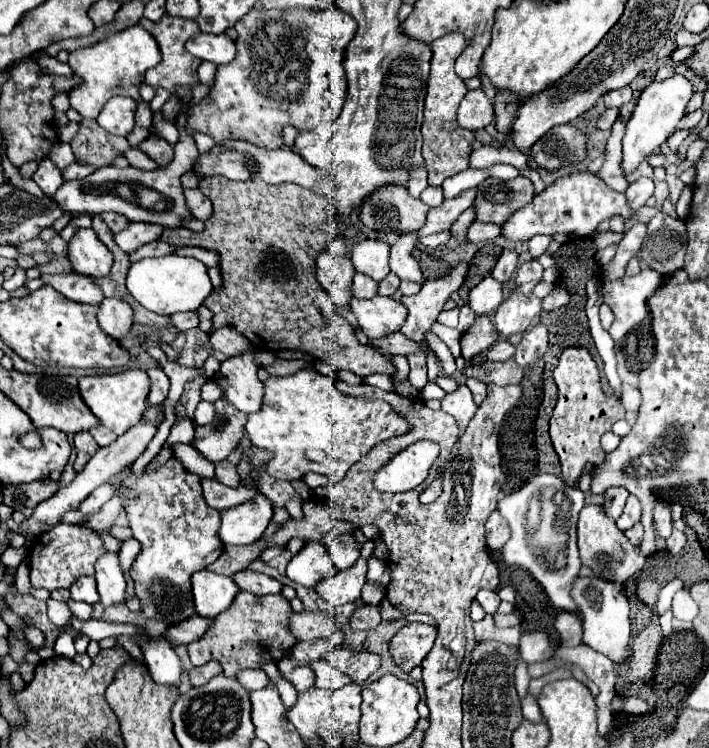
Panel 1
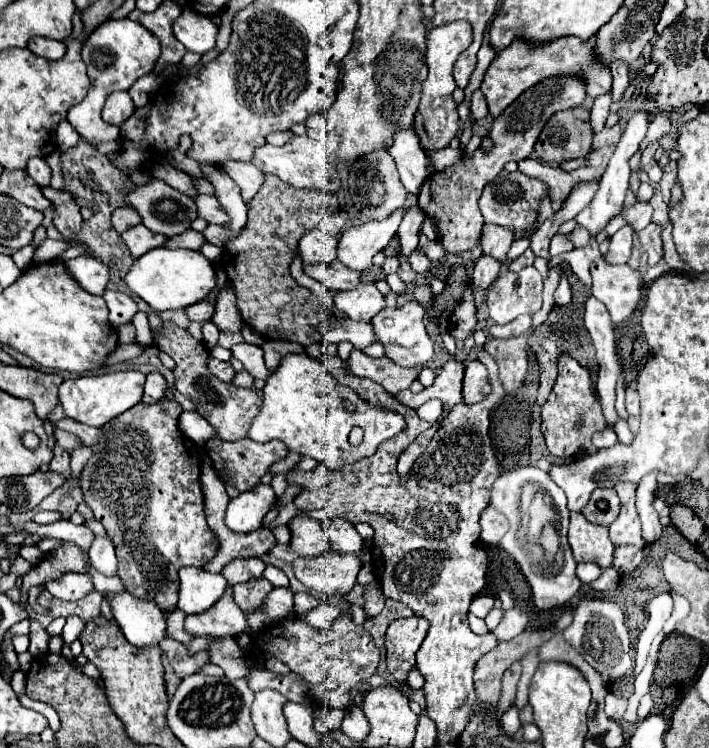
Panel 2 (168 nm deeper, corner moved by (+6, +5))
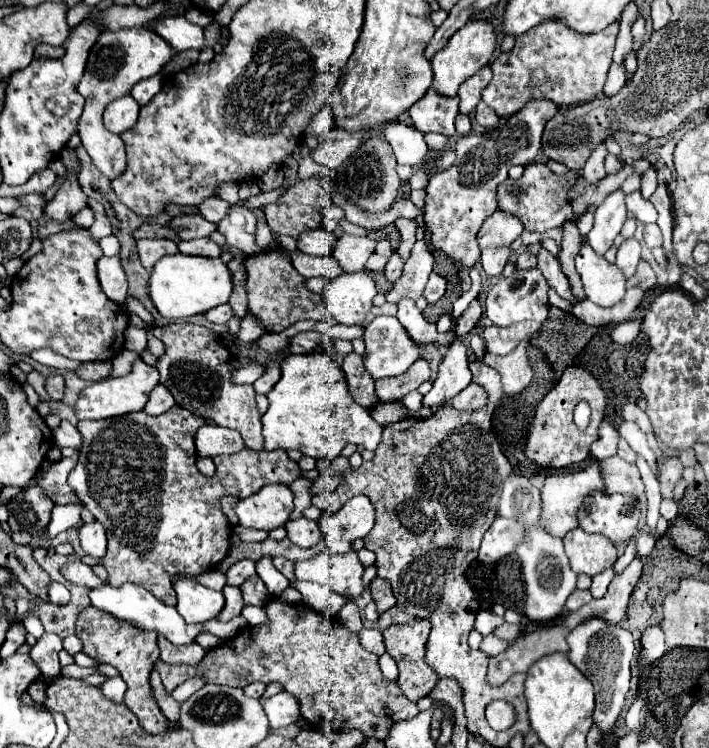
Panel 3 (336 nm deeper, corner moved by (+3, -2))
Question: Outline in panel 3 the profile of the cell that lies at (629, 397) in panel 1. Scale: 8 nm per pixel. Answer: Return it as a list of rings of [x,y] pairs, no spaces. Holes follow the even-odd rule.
[[[627,404],[627,406],[623,408],[623,418],[625,418],[625,420],[633,420],[633,422],[637,422],[639,428],[641,428],[643,432],[647,432],[647,434],[653,432],[649,418],[647,418],[647,414],[643,412],[643,408],[641,408],[639,404]]]

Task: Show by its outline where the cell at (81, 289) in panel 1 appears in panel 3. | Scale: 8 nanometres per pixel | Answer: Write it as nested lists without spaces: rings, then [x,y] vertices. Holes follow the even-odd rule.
[[[103,256],[97,262],[97,270],[99,270],[99,284],[107,294],[107,298],[111,298],[117,304],[123,304],[127,298],[127,276],[119,256]]]

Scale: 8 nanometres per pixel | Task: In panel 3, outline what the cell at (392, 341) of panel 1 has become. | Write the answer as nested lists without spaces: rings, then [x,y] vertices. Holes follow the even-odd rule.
[[[301,332],[291,338],[289,342],[289,352],[291,354],[309,354],[321,344],[321,334],[319,332]]]

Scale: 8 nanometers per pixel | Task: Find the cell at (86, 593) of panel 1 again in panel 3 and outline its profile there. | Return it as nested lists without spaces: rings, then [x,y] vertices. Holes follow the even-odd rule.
[[[51,582],[49,598],[51,598],[53,604],[67,604],[69,602],[69,590],[59,582]]]

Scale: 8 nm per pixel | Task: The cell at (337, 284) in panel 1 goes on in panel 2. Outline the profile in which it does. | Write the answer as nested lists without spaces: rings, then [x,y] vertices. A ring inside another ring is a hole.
[[[320,229],[308,231],[300,239],[300,257],[304,265],[318,265],[318,263],[334,263],[338,259],[336,255],[338,239],[322,233]]]

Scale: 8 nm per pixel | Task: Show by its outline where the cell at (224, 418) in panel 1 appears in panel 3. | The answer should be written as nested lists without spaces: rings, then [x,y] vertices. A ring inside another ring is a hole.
[[[167,324],[153,328],[153,334],[165,344],[165,354],[157,360],[161,374],[159,384],[173,394],[175,402],[197,412],[207,422],[239,430],[247,448],[263,450],[261,414],[255,404],[255,390],[247,384],[231,382],[231,374],[239,368],[239,362],[227,350],[219,334],[197,324]]]

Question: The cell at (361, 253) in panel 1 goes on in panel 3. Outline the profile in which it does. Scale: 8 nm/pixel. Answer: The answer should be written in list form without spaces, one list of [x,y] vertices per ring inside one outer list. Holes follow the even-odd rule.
[[[343,234],[333,246],[333,256],[343,272],[357,272],[365,268],[365,262],[373,250],[375,242],[371,238]]]

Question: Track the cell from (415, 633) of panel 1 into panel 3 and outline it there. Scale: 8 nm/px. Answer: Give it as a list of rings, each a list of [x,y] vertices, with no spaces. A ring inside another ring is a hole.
[[[415,620],[413,624],[393,624],[383,632],[385,650],[395,658],[395,662],[399,666],[397,682],[399,682],[403,694],[413,702],[427,696],[439,680],[435,670],[425,660],[425,642],[427,642],[427,636],[429,636],[429,628],[431,628],[431,624],[427,620]]]

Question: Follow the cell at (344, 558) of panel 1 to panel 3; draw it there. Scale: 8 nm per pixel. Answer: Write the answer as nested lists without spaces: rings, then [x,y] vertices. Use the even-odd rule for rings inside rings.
[[[355,496],[339,512],[325,516],[319,526],[331,552],[345,554],[351,542],[365,538],[375,524],[375,510],[367,496]]]

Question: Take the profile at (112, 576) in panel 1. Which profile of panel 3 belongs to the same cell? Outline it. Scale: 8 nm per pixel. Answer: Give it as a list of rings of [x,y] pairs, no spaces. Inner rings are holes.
[[[93,520],[93,522],[87,522],[87,524],[81,524],[79,526],[79,540],[81,540],[81,546],[83,550],[101,560],[105,556],[105,550],[107,550],[107,536],[105,536],[105,528],[101,526],[101,522]]]

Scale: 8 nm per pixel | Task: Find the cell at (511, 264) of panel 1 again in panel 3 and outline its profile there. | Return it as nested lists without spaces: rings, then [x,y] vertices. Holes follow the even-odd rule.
[[[495,210],[481,226],[477,234],[477,242],[481,248],[485,246],[511,246],[511,242],[523,232],[523,224],[517,216]]]

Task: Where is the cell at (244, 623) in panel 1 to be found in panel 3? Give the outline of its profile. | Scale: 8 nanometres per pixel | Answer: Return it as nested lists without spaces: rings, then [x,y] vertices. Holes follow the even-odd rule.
[[[257,574],[251,576],[251,578],[247,578],[247,580],[241,584],[241,592],[243,592],[245,604],[265,606],[265,602],[269,602],[269,598],[271,598],[269,590],[265,588],[263,580],[261,580]]]

